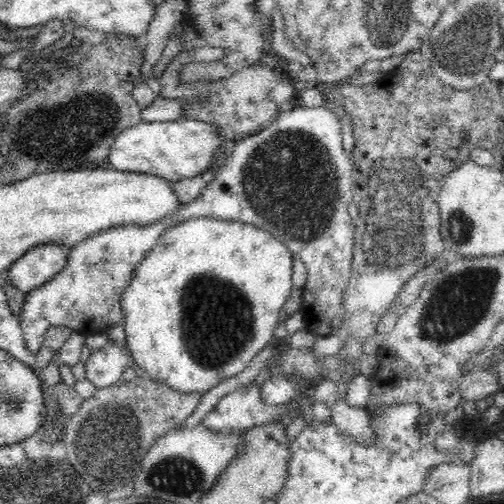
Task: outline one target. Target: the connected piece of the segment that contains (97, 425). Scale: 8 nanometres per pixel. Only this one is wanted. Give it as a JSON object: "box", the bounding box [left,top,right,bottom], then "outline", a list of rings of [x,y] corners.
{"box":[62,377,202,498],"outline":[[[139,377],[130,382],[121,379],[116,384],[99,389],[94,396],[85,399],[80,410],[66,421],[62,441],[67,462],[90,486],[91,491],[103,490],[110,498],[110,492],[134,483],[148,448],[160,436],[184,425],[202,396],[202,393],[184,394],[173,390],[154,378],[146,382]]]}

